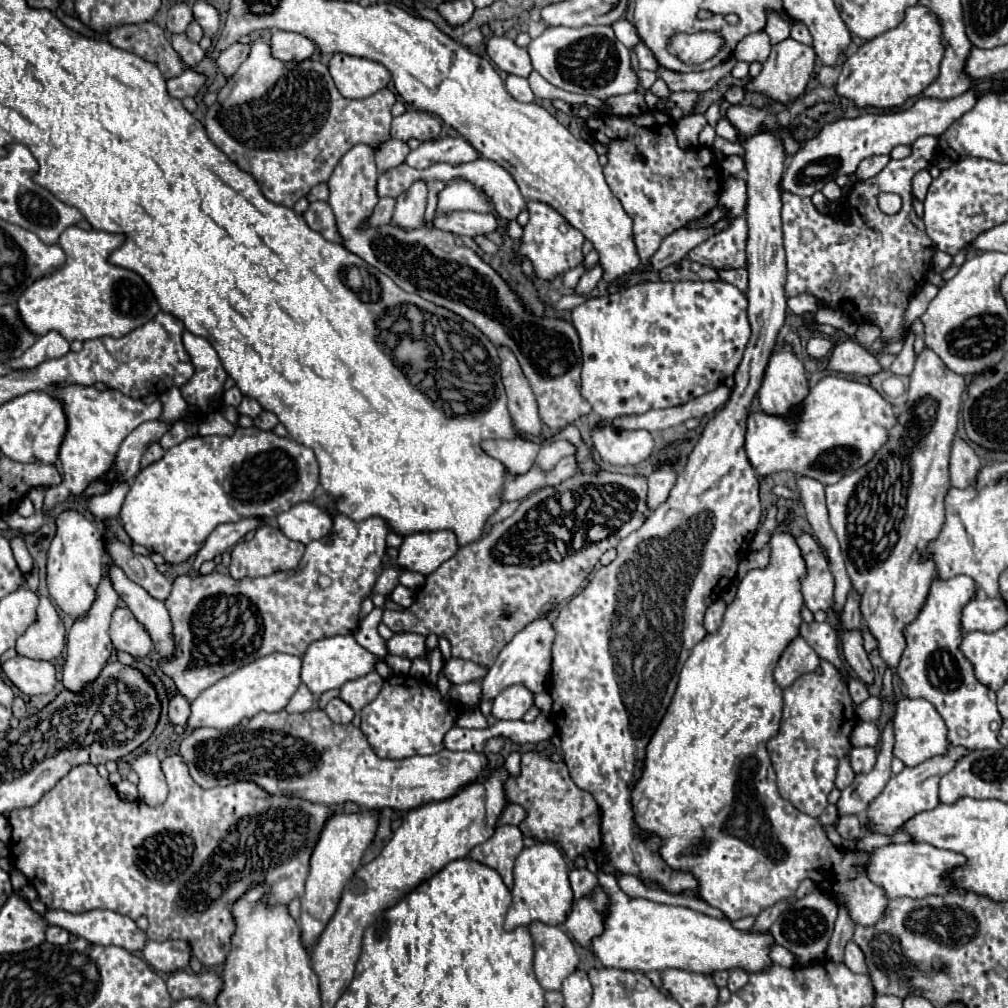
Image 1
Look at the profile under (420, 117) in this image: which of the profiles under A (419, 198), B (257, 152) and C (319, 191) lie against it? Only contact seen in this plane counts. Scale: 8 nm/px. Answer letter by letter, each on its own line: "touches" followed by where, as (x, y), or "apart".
A: apart
B: touches (390, 128)
C: apart

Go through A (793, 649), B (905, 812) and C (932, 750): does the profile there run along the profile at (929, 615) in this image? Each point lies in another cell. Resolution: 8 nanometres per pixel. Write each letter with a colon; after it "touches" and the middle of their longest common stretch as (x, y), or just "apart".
A: apart
B: touches (960, 746)
C: touches (936, 711)

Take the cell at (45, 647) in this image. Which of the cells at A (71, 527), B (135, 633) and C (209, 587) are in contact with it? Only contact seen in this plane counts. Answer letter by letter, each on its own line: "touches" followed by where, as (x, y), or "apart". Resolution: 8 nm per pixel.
A: touches (52, 600)
B: apart
C: apart

